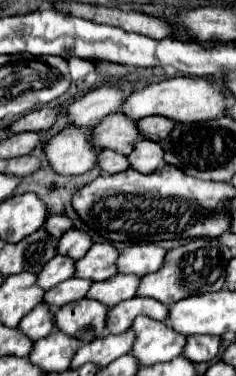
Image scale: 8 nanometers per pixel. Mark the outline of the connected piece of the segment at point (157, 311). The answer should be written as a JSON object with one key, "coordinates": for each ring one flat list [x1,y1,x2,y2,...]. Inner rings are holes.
{"coordinates":[[134,296,130,300,120,302,118,306,110,308,108,312,108,324,106,330,110,334,120,334,126,332,136,316,150,316,154,320,164,320,168,318,168,306,164,306,162,302,156,302,154,298,142,298,142,296]]}

